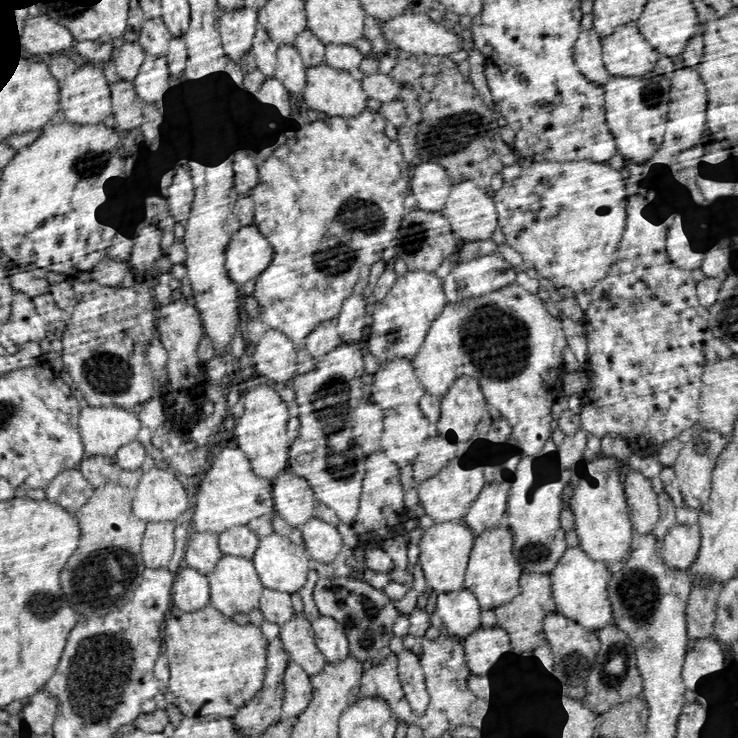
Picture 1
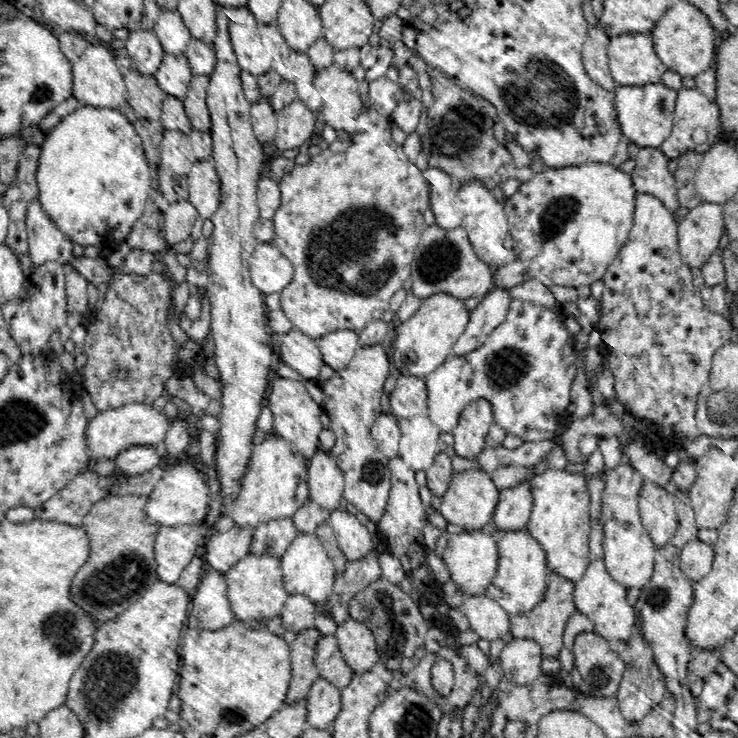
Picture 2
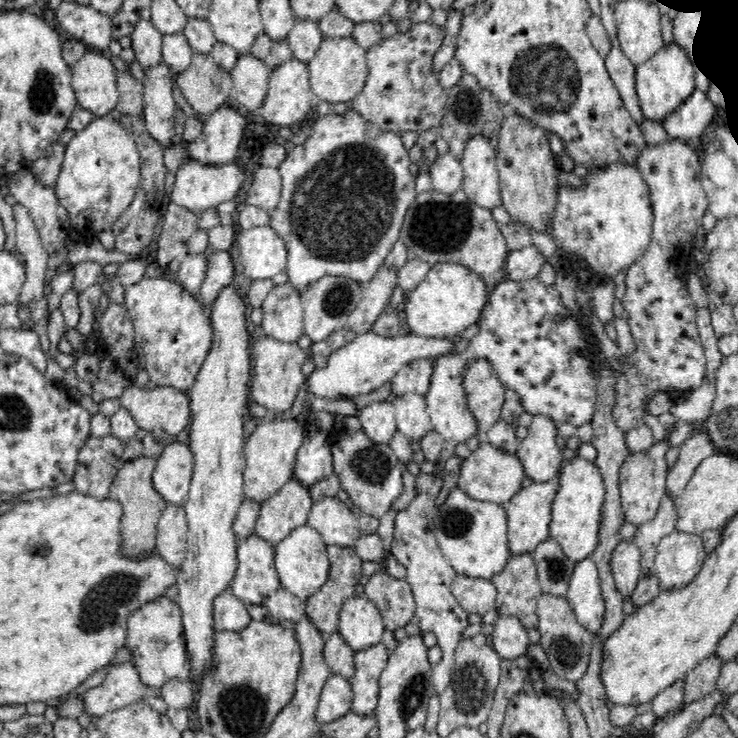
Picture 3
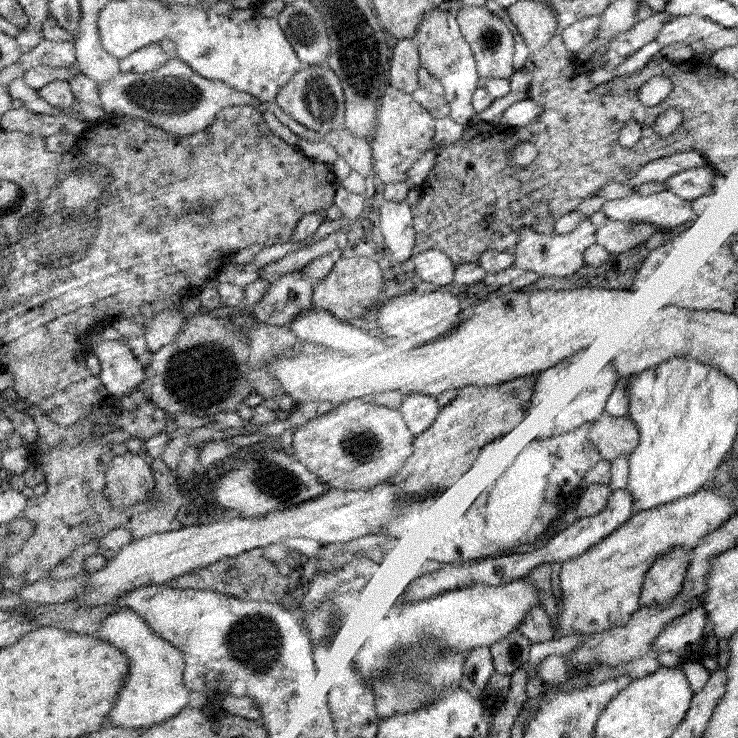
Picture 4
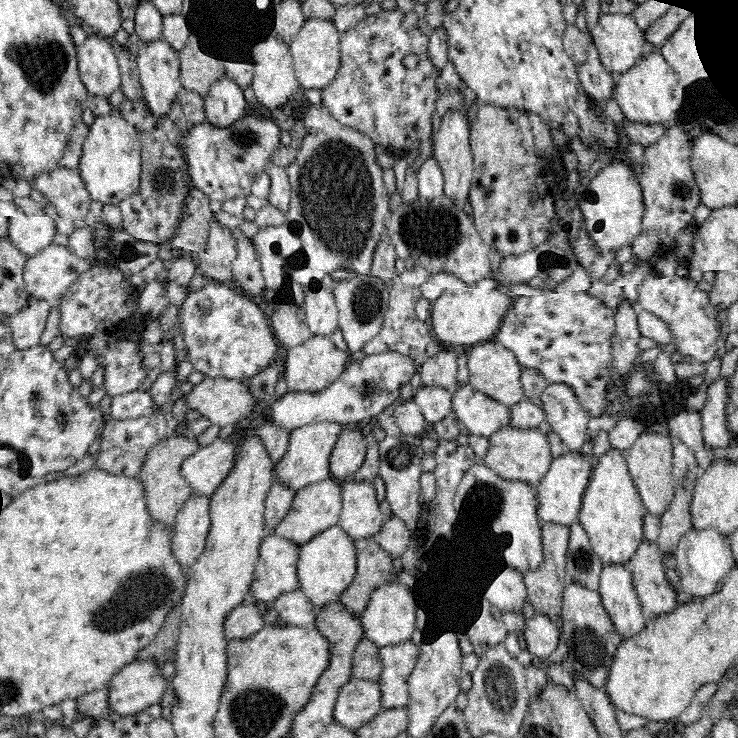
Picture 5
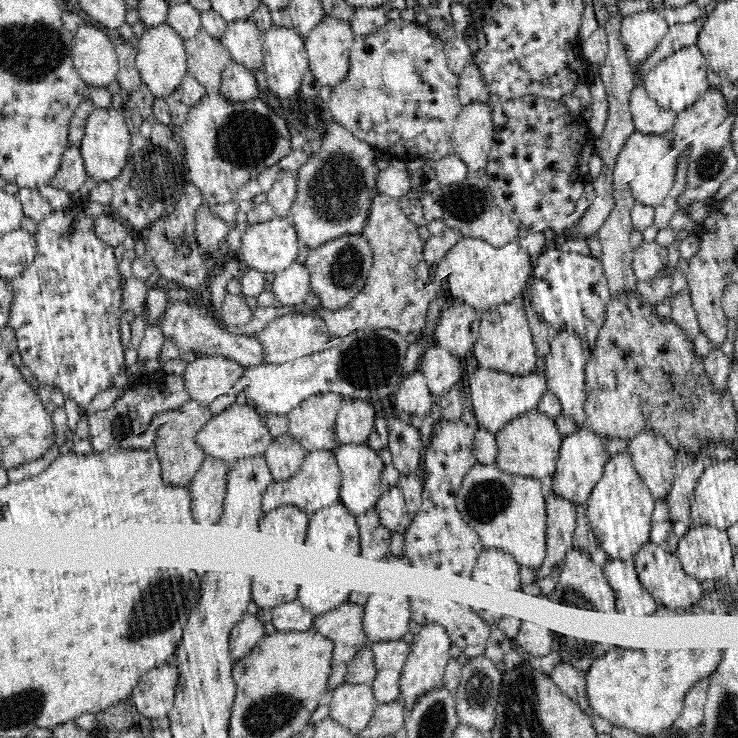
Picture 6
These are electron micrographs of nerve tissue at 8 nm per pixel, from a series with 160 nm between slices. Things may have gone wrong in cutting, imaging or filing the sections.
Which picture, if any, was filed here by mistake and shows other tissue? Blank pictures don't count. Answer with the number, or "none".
4

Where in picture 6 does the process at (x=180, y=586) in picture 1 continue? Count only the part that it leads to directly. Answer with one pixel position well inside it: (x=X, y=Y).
(x=249, y=632)

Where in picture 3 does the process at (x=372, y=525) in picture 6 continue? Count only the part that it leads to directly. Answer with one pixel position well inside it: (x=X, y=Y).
(x=324, y=610)

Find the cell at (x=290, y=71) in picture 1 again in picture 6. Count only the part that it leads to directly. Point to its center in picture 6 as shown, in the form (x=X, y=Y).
(x=306, y=10)

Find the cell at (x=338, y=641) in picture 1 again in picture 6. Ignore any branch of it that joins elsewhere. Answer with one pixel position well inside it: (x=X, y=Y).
(x=388, y=615)

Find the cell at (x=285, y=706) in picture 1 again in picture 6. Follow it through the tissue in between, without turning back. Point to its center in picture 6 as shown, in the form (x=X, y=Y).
(x=353, y=705)

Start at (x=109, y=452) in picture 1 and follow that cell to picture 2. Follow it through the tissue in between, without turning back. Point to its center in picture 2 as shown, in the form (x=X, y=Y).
(x=110, y=433)

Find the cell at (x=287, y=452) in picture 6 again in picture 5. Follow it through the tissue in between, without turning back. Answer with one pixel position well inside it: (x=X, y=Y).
(x=279, y=501)

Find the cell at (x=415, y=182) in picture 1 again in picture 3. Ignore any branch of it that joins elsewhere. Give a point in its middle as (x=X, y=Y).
(x=447, y=174)

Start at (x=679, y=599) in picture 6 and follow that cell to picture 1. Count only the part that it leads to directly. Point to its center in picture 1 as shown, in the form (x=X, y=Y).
(x=600, y=509)

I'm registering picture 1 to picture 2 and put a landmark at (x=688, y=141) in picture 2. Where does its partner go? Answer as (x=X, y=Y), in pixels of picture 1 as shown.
(x=687, y=131)

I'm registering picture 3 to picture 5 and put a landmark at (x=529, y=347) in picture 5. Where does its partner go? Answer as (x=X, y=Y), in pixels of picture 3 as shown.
(x=519, y=348)

